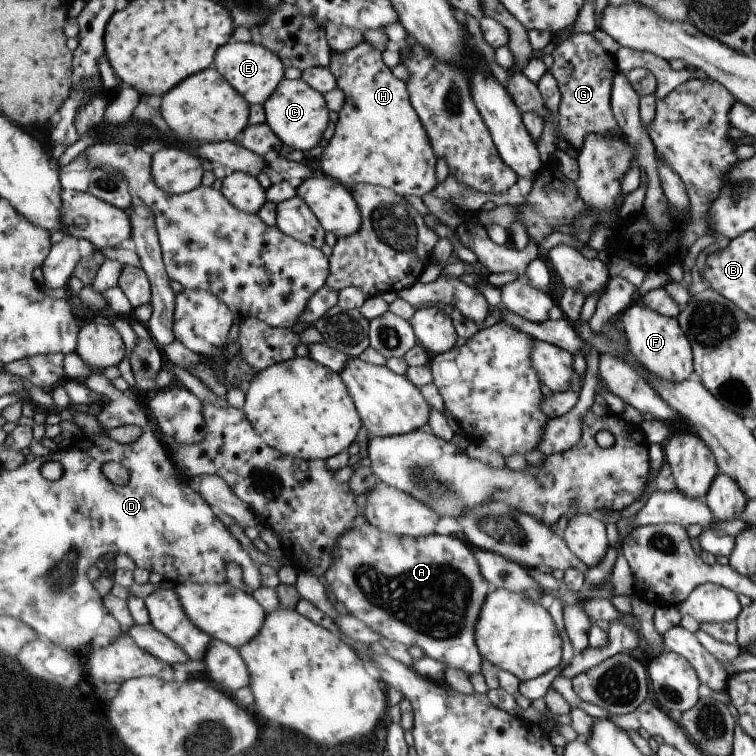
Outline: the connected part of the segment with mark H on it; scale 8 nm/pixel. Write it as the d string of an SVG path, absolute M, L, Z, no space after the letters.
M365 40L347 52L332 52L329 68L337 77L337 88L341 88L347 98L343 110L338 113L334 135L321 156L324 174L339 180L348 188L359 184L381 185L403 196L418 198L433 192L439 184L437 153L433 150L432 138L429 138L420 115L413 108L408 82L399 80L385 64L384 54L372 48Z

